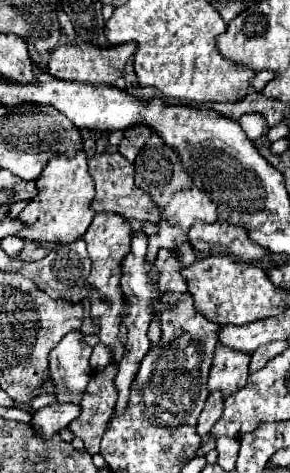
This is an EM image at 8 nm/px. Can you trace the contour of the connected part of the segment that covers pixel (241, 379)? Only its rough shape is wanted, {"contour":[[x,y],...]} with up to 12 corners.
{"contour":[[223,345],[215,351],[209,393],[223,399],[245,387],[249,355]]}

